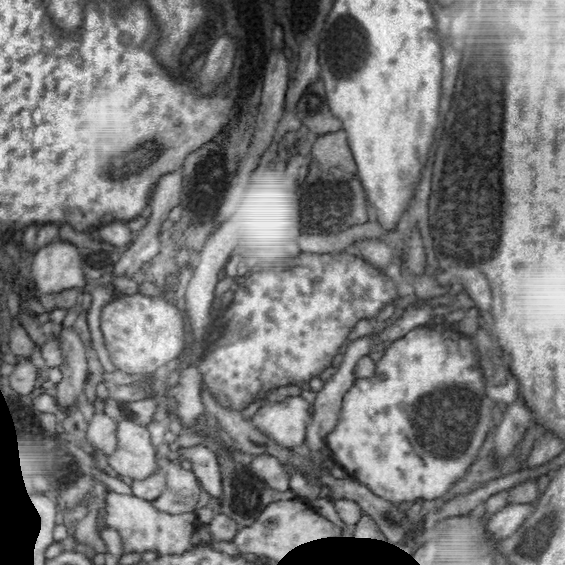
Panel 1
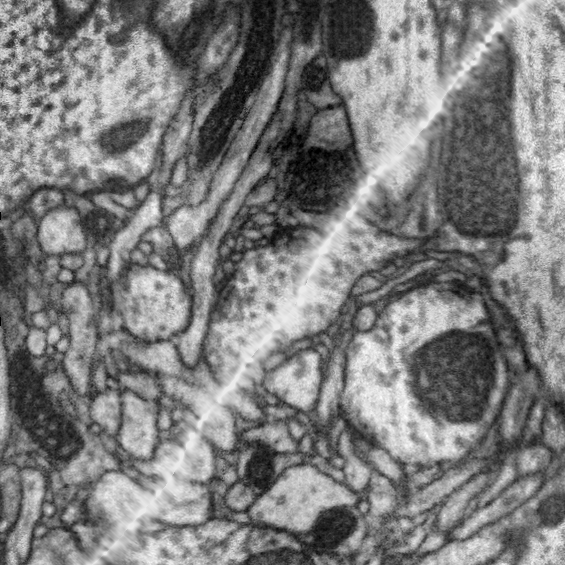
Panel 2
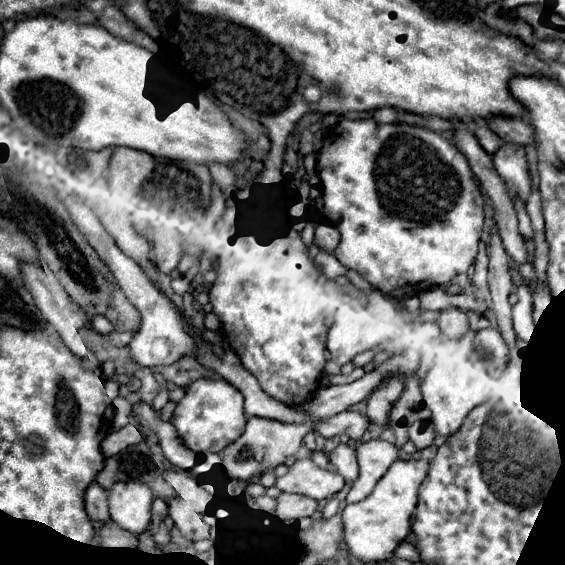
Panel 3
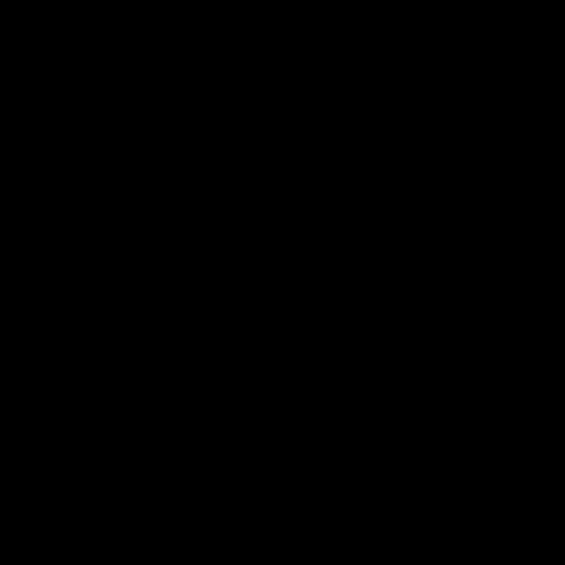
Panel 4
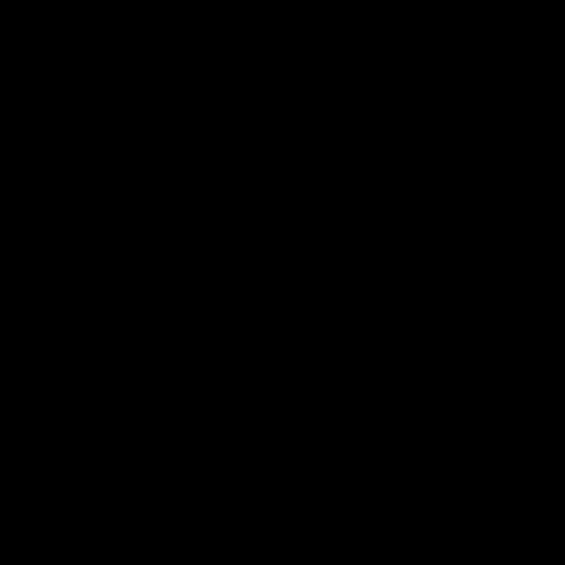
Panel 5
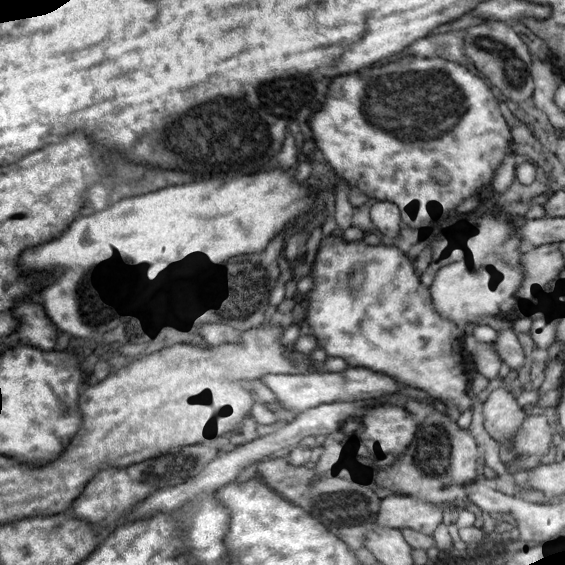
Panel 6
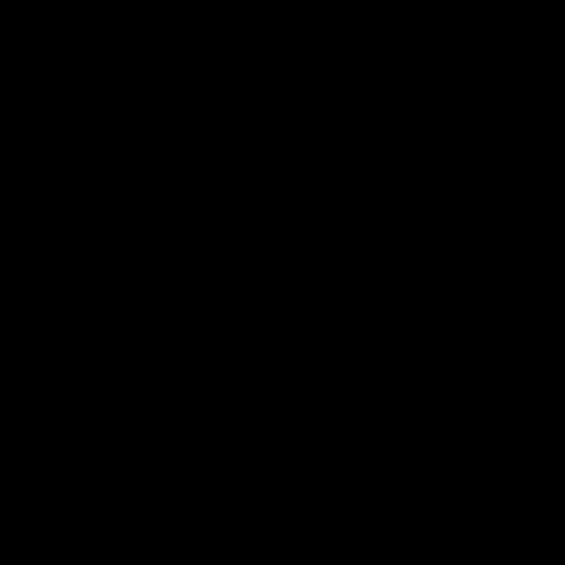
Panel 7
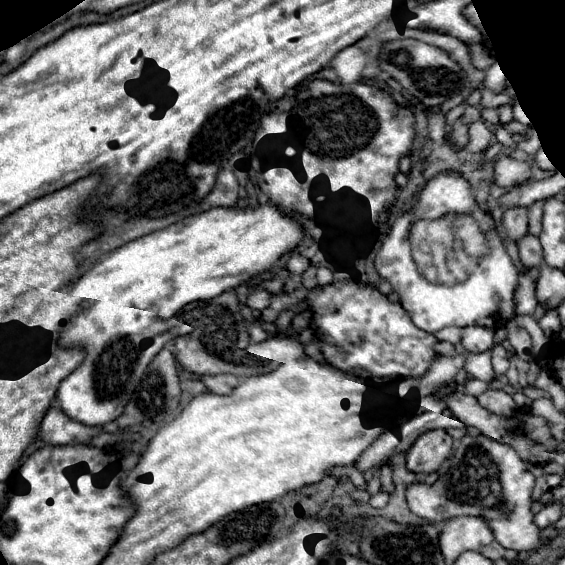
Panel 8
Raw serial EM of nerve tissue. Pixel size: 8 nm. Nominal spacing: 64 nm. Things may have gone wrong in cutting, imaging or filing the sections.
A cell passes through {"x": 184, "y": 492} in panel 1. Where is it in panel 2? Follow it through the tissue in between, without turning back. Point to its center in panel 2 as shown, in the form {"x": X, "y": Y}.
{"x": 196, "y": 462}

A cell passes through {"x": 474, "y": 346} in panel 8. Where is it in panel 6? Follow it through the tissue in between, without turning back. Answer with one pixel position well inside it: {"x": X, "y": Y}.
{"x": 511, "y": 350}

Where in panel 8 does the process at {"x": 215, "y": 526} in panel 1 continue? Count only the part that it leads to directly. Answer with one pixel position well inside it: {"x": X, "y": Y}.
{"x": 531, "y": 252}

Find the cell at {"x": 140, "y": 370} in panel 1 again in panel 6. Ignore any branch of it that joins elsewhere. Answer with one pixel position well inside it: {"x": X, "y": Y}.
{"x": 389, "y": 428}

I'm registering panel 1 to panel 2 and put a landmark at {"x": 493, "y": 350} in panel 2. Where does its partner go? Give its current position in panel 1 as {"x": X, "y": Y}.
{"x": 486, "y": 397}

